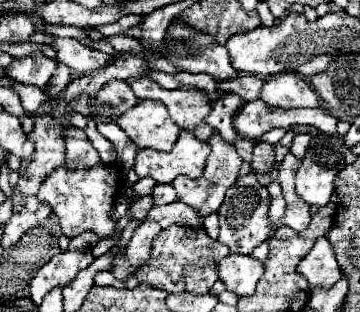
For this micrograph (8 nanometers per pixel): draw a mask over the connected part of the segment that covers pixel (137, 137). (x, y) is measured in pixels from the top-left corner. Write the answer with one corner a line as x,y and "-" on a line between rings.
151,99
139,101
129,113
123,113
117,119
117,125
139,149
151,147
157,151
169,151
181,133
171,121
165,105

